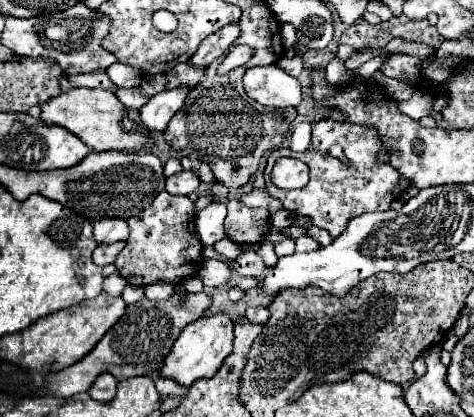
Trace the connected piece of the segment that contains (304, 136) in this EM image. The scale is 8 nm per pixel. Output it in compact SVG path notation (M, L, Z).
M311 123L297 124L293 134L291 134L291 148L295 152L303 152L303 150L307 150L309 140L311 140Z

